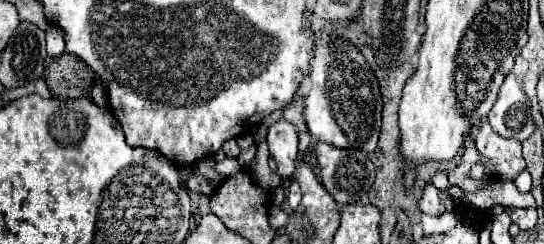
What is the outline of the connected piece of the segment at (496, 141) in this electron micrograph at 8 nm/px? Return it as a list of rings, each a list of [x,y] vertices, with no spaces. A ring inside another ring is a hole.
[[[488,121],[480,123],[474,143],[486,163],[494,167],[494,175],[500,181],[514,181],[526,169],[522,159],[522,145],[516,139],[504,139],[496,135]]]

